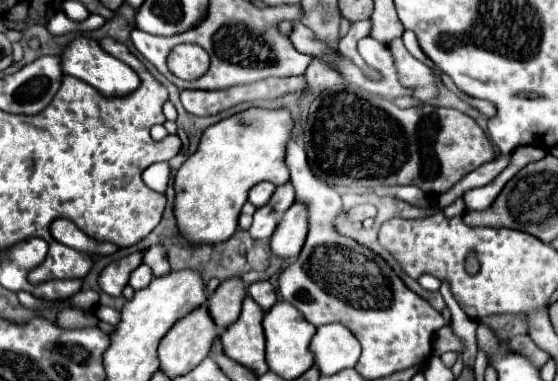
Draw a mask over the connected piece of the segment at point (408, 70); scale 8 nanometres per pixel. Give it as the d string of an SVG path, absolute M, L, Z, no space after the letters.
M394 39L390 45L390 51L396 59L396 69L400 73L400 81L404 87L414 89L414 99L418 101L428 101L430 97L434 97L434 73L428 65L420 63L418 59L414 59L402 39Z

